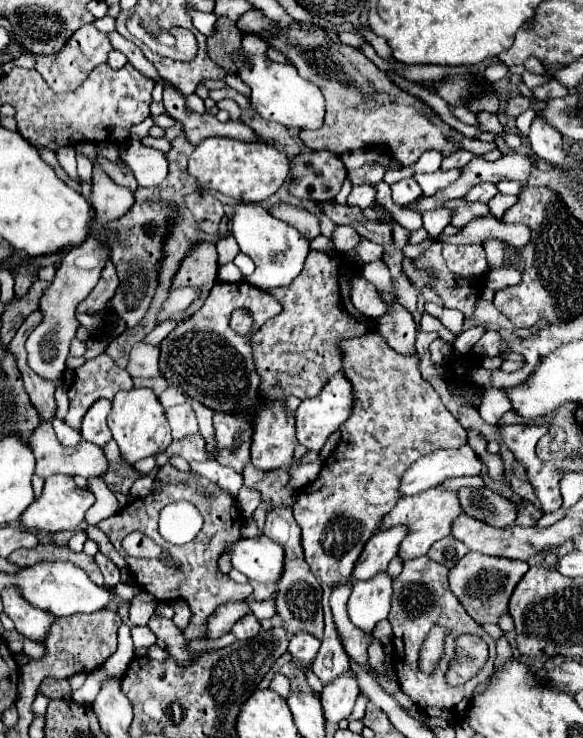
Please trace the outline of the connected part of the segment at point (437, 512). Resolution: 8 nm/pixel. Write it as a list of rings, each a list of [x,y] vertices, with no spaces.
[[[436,486],[436,488],[430,488],[422,494],[418,494],[418,496],[400,498],[398,504],[388,512],[388,516],[382,518],[378,530],[388,530],[388,528],[398,526],[398,524],[408,528],[408,534],[400,542],[400,550],[398,550],[398,556],[404,562],[404,560],[414,560],[414,558],[424,556],[436,540],[448,536],[450,528],[452,528],[452,522],[460,514],[462,514],[462,508],[460,508],[460,502],[456,498],[456,492],[448,492],[440,486]]]

